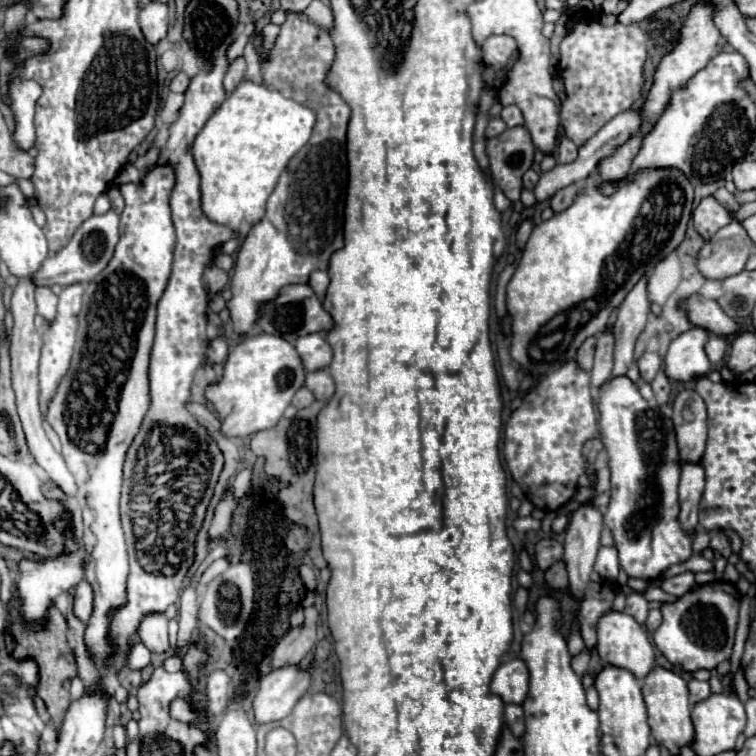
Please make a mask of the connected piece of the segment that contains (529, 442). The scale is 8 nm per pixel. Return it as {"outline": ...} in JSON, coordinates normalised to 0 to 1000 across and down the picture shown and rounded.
{"outline":[[[750,478],[739,491],[721,496],[718,504],[694,522],[689,538],[676,546],[668,562],[665,602],[697,660],[710,673],[737,676],[761,655],[763,634],[776,618],[771,589],[787,578],[792,578],[792,567],[779,520],[779,493],[766,488],[761,478]]]}

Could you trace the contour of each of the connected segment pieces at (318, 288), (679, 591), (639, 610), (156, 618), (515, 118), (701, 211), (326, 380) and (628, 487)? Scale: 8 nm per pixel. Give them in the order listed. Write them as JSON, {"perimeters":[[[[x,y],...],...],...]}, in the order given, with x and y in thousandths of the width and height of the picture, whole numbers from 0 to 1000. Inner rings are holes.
{"perimeters":[[[[414,358],[414,361],[409,364],[409,380],[417,385],[417,390],[419,390],[422,396],[427,396],[427,393],[430,393],[430,385],[433,385],[433,380],[435,380],[435,366],[433,366],[433,361],[430,361],[430,358]]],[[[901,758],[901,761],[893,761],[893,763],[882,766],[882,769],[880,769],[880,774],[877,774],[877,779],[888,776],[882,784],[890,784],[890,787],[901,790],[903,784],[909,784],[909,782],[914,779],[914,774],[917,774],[917,771],[919,771],[917,758]]],[[[835,784],[829,787],[829,800],[827,800],[827,811],[835,813],[843,824],[853,824],[856,811],[858,811],[858,798],[848,784]]],[[[197,811],[187,819],[181,829],[181,845],[197,861],[224,861],[221,843],[221,819],[216,811]]],[[[671,139],[671,142],[665,142],[665,147],[663,147],[663,157],[671,163],[671,168],[692,165],[692,152],[689,152],[687,142],[681,142],[681,139]]],[[[938,258],[938,261],[927,263],[927,269],[917,276],[914,290],[917,290],[919,306],[933,319],[938,319],[954,300],[959,300],[970,292],[970,284],[943,258]]],[[[433,488],[406,493],[403,496],[403,509],[406,509],[406,515],[414,517],[417,528],[422,528],[422,530],[435,530],[438,522],[443,520],[443,507],[440,507]]],[[[829,496],[806,499],[792,512],[792,567],[795,583],[806,602],[806,623],[808,623],[808,663],[800,679],[800,694],[808,700],[813,710],[813,724],[819,729],[821,753],[832,763],[843,766],[869,766],[882,750],[893,745],[903,745],[914,737],[917,710],[906,708],[898,697],[898,660],[896,642],[901,628],[898,597],[893,591],[893,567],[885,552],[880,552],[872,538],[861,541],[858,533],[848,525],[843,507],[837,507]]]]}

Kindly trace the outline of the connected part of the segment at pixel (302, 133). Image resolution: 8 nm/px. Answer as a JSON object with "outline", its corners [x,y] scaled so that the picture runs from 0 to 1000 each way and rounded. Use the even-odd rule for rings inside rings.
{"outline":[[[319,107],[271,163],[255,189],[255,210],[266,231],[266,276],[282,295],[319,306],[343,295],[351,269],[385,208],[409,187],[417,147],[358,120]]]}

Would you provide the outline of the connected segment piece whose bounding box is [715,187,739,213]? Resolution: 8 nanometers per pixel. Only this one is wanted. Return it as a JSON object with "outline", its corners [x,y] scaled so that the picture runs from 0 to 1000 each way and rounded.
{"outline":[[[959,247],[948,250],[948,253],[946,253],[946,261],[948,261],[948,263],[951,263],[951,266],[954,266],[954,269],[967,279],[967,282],[972,282],[972,279],[978,276],[978,269],[972,266],[972,261],[970,261]]]}

